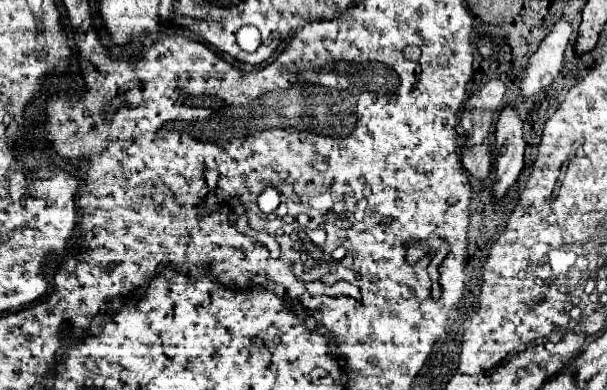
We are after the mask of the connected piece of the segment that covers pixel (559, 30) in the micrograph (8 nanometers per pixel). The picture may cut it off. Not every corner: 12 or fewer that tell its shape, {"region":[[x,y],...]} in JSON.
{"region":[[561,18],[531,56],[523,96],[545,90],[561,74],[571,30]]}

